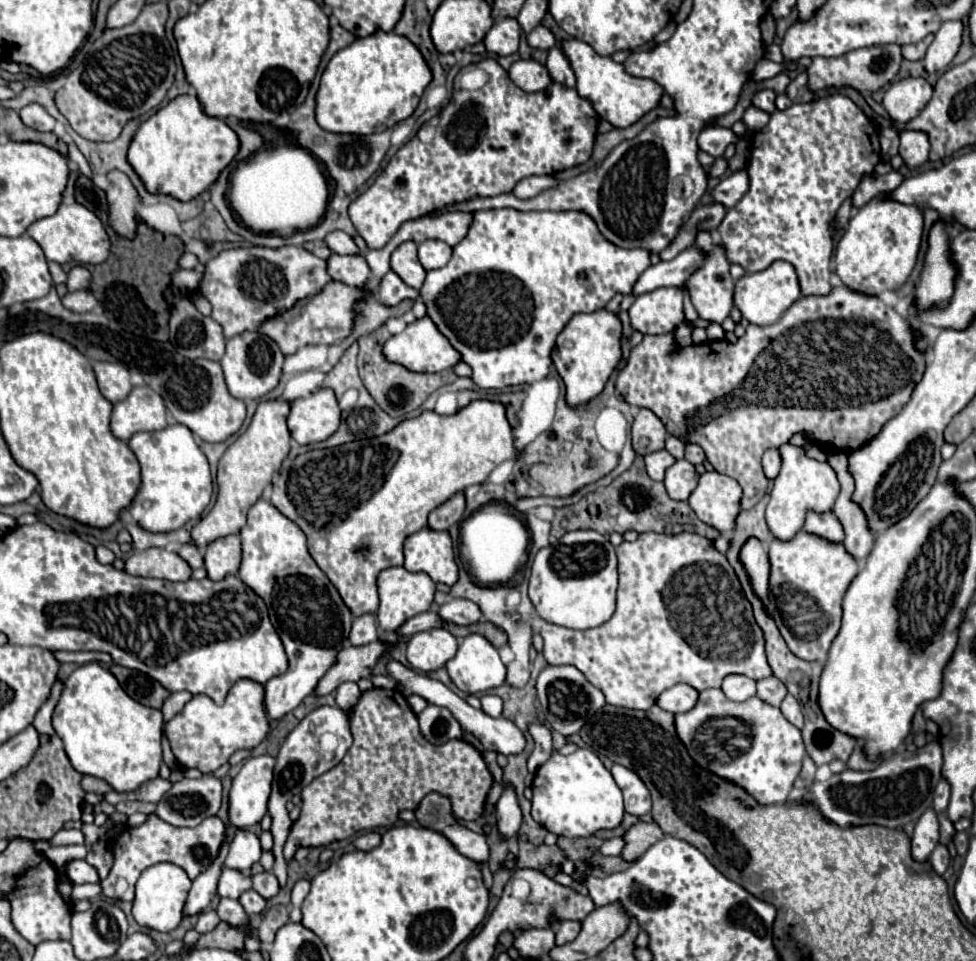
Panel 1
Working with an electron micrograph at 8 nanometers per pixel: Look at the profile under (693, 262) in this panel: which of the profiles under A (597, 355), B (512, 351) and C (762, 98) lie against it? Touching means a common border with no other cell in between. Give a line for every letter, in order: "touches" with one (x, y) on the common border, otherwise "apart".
A: apart
B: touches (638, 277)
C: apart

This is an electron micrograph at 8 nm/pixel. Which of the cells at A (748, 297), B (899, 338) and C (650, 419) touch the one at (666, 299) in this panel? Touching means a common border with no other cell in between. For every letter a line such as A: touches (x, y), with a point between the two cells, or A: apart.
A: apart
B: touches (657, 334)
C: apart

